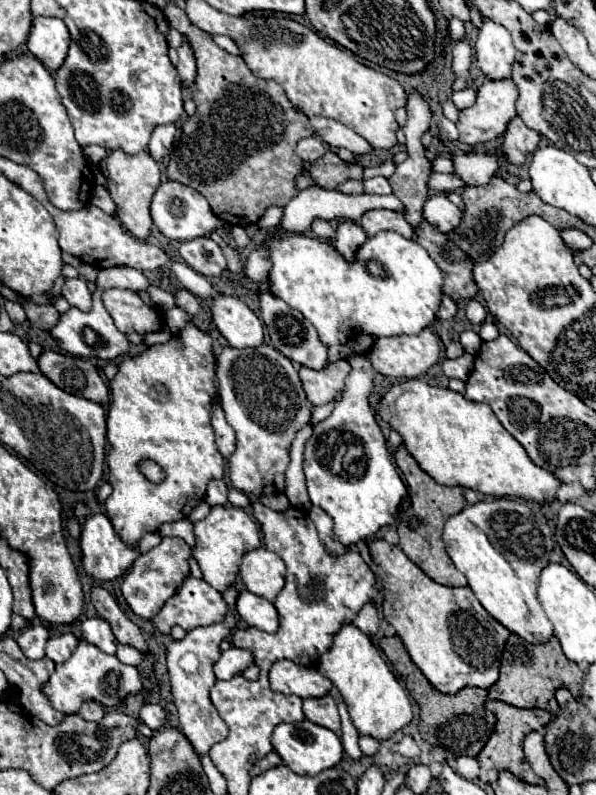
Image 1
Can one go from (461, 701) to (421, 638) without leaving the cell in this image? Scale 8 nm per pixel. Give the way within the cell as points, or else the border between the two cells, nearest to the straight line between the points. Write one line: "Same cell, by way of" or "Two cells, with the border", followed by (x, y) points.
Two cells, with the border (413, 662), (420, 668), (422, 674), (430, 681), (430, 684), (444, 694), (452, 695), (462, 690), (462, 688), (475, 687)

